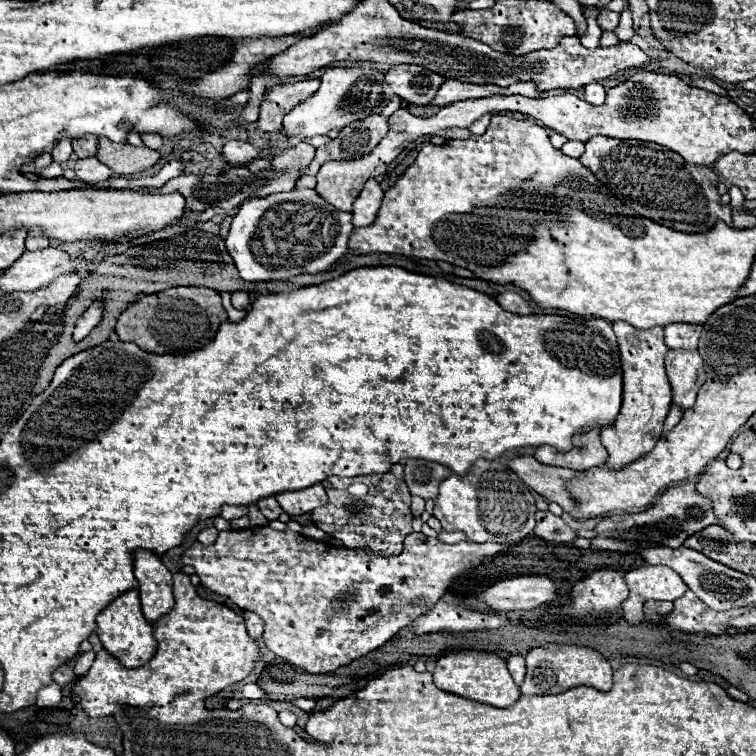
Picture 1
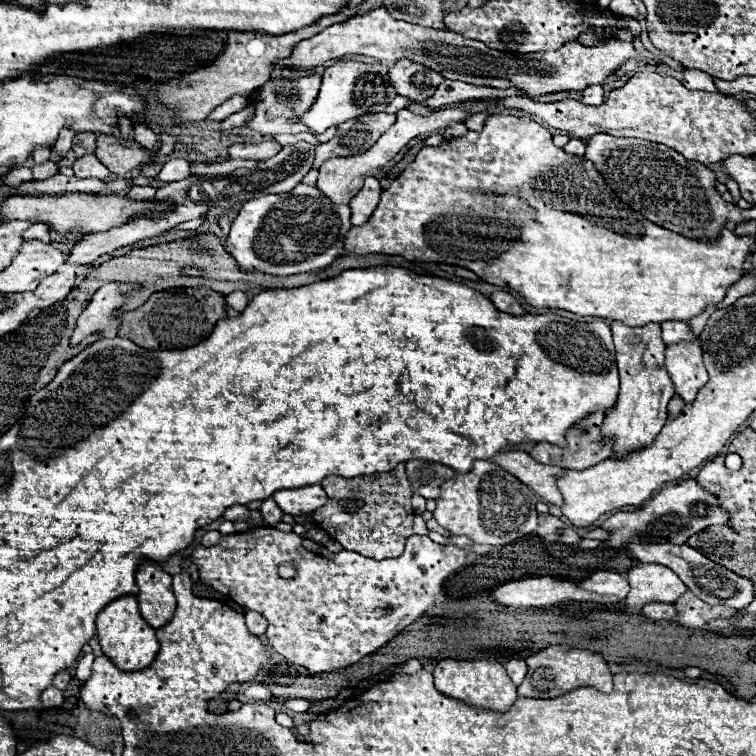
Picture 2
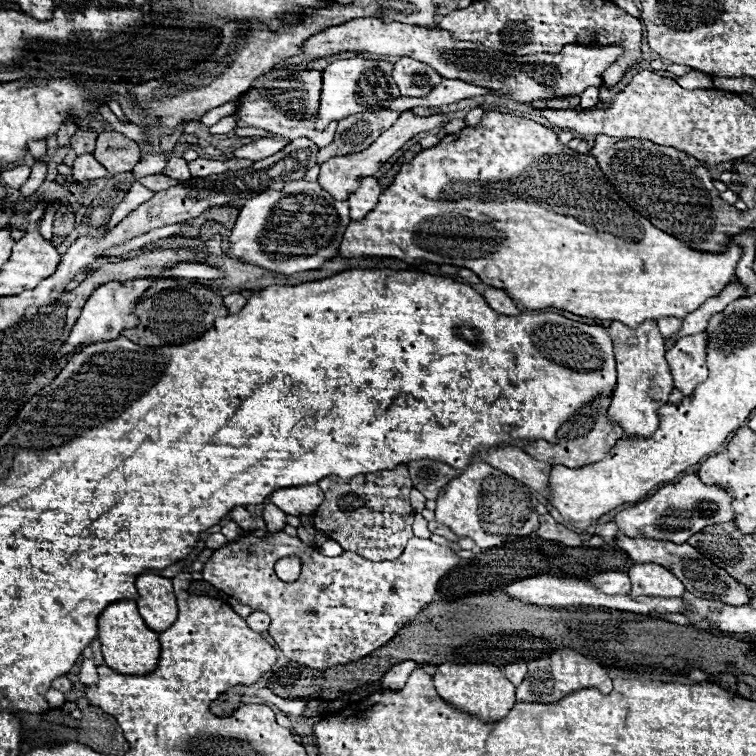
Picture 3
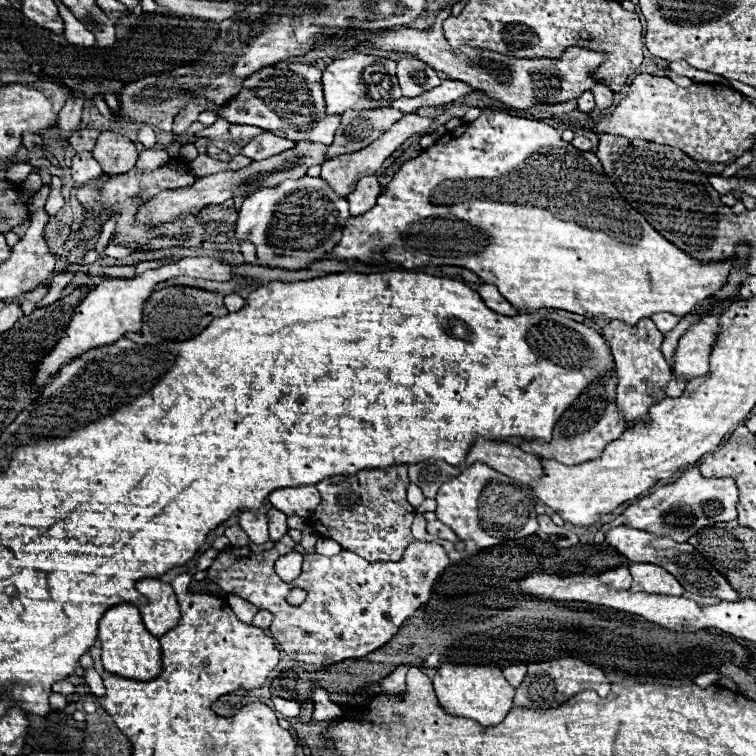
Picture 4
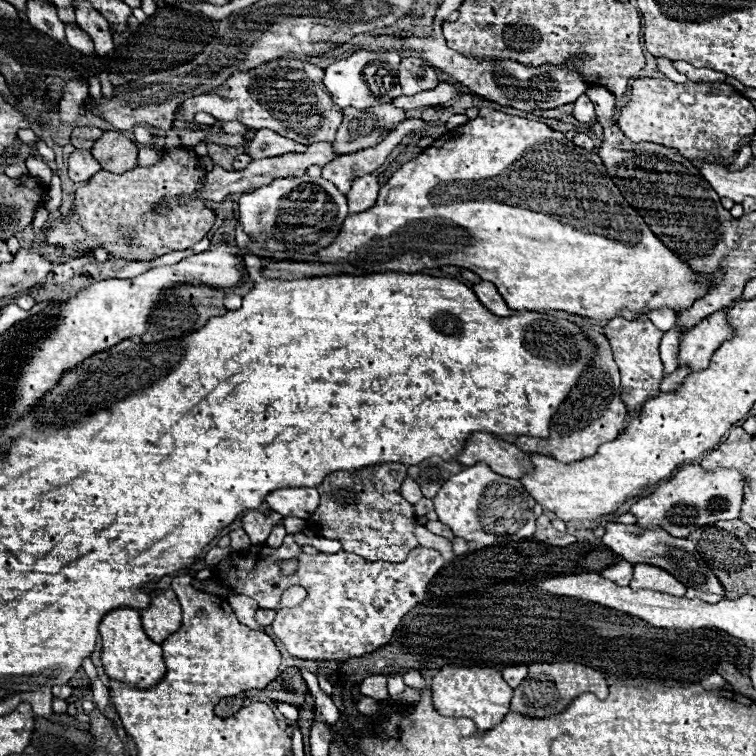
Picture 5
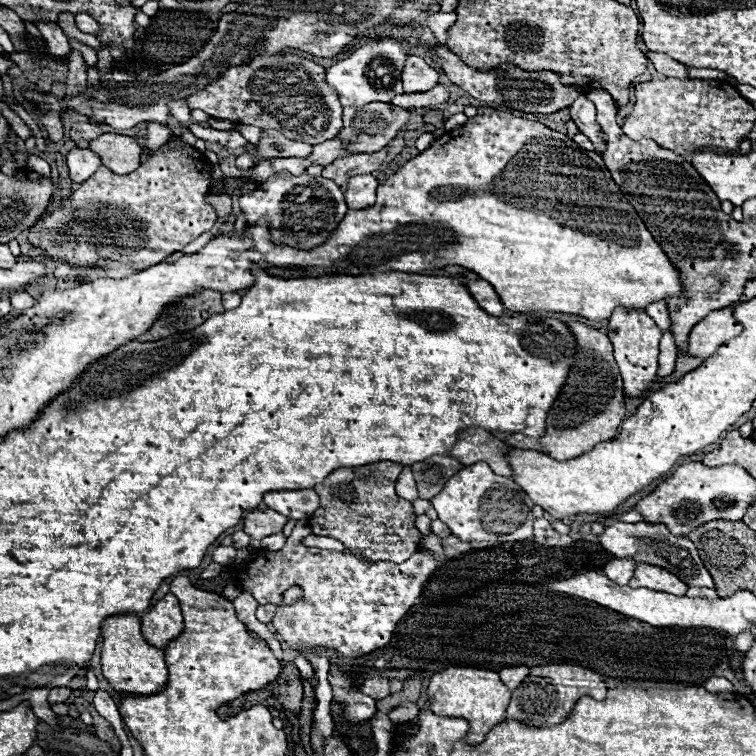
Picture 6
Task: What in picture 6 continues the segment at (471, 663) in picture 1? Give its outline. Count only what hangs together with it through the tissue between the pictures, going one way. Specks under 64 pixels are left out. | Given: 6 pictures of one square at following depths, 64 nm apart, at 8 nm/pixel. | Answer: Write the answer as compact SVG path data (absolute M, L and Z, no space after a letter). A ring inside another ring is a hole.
M446 668L430 678L430 684L426 688L428 706L438 716L454 716L464 718L470 724L470 732L466 734L466 742L470 746L480 744L486 734L498 724L504 722L506 706L510 702L512 692L500 682L500 676L492 670L478 670L478 668Z

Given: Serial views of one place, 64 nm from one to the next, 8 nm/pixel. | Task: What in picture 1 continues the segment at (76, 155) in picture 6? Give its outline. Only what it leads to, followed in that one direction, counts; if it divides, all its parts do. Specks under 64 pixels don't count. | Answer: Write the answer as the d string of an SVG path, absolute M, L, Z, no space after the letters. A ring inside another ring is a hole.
M94 156L92 158L82 158L74 166L76 176L84 182L98 182L98 180L108 180L112 176L112 170L108 166L102 166Z

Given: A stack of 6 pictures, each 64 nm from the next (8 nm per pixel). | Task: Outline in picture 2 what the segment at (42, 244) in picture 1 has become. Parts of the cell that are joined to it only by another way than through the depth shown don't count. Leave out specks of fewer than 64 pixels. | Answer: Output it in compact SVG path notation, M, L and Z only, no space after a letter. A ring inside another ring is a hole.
M36 222L36 224L32 224L28 230L23 232L22 238L25 241L40 240L40 242L48 244L50 242L50 226Z

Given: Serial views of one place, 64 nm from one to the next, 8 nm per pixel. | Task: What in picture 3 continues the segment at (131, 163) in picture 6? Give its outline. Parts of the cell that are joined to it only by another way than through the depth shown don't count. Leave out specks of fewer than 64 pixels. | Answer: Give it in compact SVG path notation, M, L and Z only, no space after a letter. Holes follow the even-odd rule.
M102 132L96 142L94 158L110 172L122 174L130 172L140 162L140 148L134 140L126 138L120 132Z

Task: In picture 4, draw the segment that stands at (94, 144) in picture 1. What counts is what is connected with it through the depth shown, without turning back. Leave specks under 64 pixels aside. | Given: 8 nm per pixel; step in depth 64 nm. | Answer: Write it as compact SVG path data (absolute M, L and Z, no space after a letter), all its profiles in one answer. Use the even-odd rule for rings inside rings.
M80 128L80 130L76 130L76 132L70 136L68 144L70 144L76 152L90 152L90 150L94 148L94 144L96 144L98 134L100 134L100 130Z

